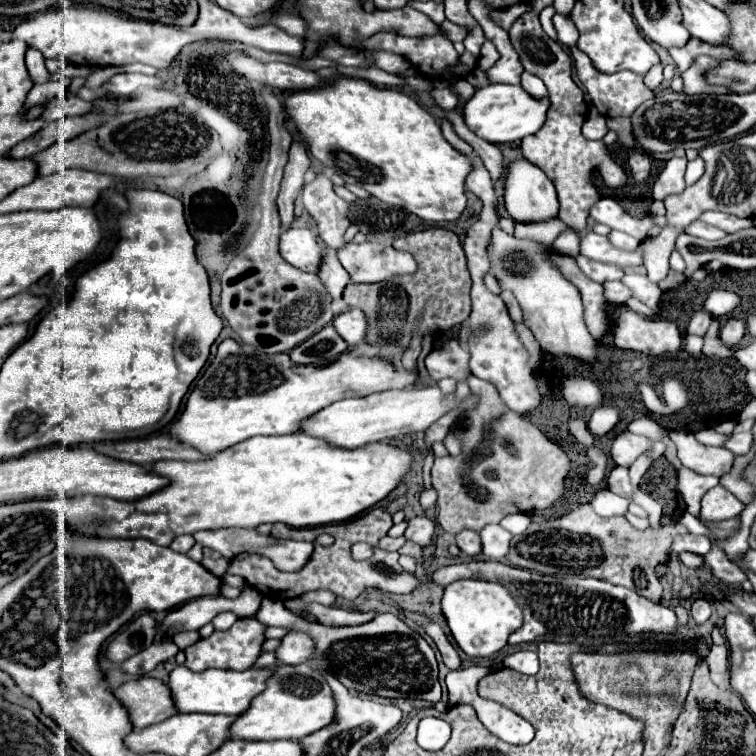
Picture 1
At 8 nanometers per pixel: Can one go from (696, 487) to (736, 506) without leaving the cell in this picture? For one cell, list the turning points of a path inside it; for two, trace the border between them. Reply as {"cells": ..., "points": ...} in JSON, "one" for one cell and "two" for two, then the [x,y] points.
{"cells":"two","points":[[698,518],[700,514],[701,500],[703,499],[703,496],[709,490],[712,490],[714,487],[716,487],[716,485],[719,484]]}

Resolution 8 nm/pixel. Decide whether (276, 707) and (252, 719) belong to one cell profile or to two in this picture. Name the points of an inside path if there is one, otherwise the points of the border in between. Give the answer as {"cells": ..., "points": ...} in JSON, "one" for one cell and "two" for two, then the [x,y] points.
{"cells":"one","points":[[265,715]]}

